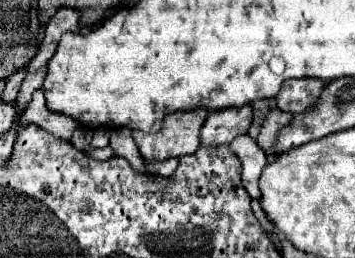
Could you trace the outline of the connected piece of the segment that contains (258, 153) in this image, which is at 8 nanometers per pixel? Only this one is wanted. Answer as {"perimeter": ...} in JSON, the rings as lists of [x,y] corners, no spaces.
{"perimeter":[[[240,135],[230,143],[230,149],[238,157],[242,165],[242,185],[248,191],[250,197],[260,199],[260,189],[258,189],[258,179],[262,169],[266,167],[266,153],[256,145],[254,139],[248,135]]]}

